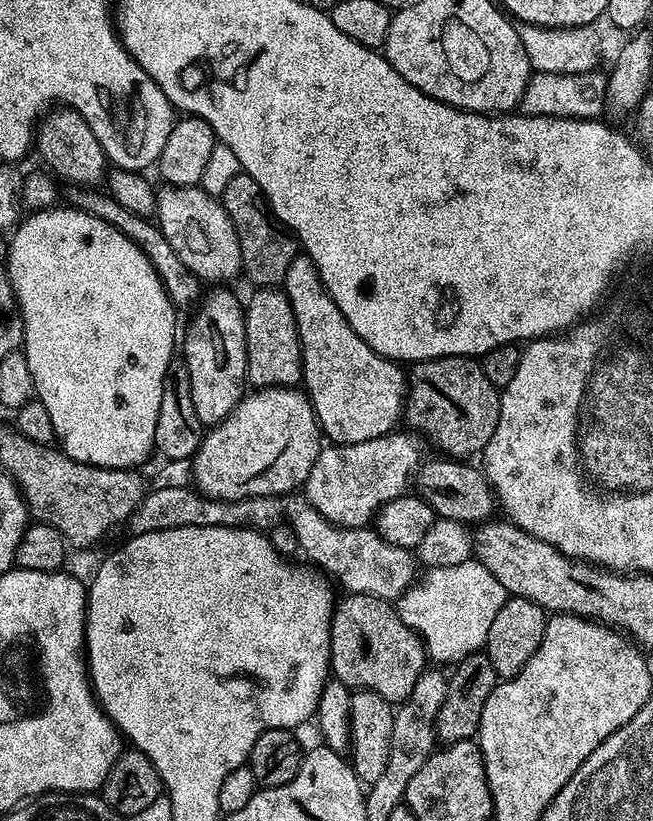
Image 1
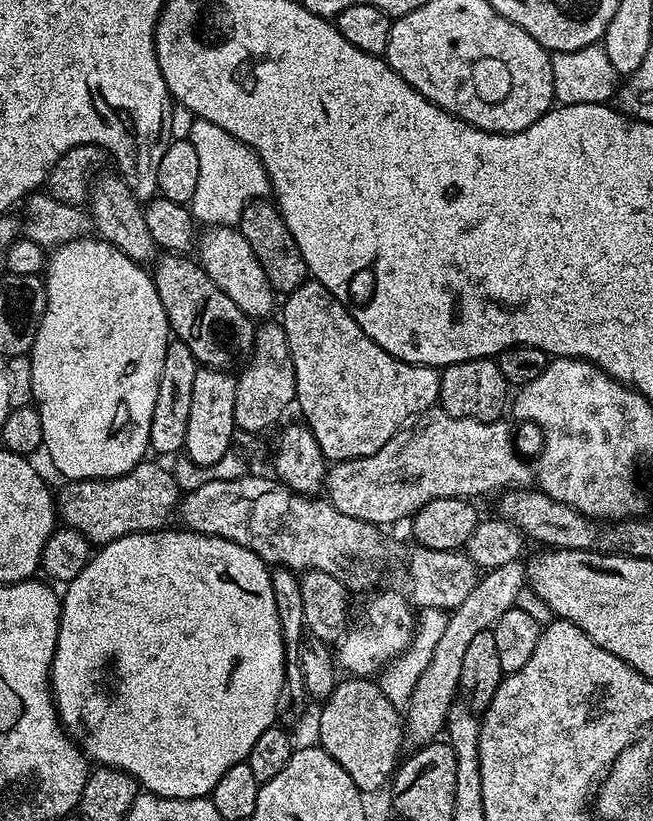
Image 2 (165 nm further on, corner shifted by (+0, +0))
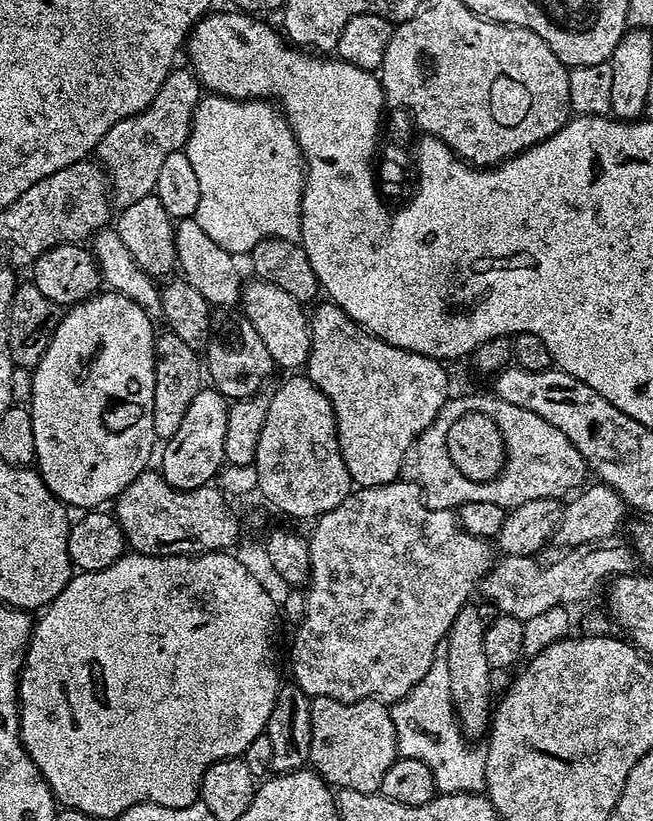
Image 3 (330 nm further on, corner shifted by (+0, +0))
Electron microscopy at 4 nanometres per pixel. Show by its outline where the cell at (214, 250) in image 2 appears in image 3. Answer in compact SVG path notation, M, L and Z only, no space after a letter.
M252 278L252 281L245 283L242 288L242 315L245 320L250 322L250 326L254 326L254 330L258 330L262 342L266 342L266 351L270 353L273 365L277 369L292 368L288 370L300 370L307 365L308 355L310 354L310 316L306 311L305 305L299 300L290 298L290 294L286 294L286 290L278 290L278 286L274 286L270 282L259 278Z

